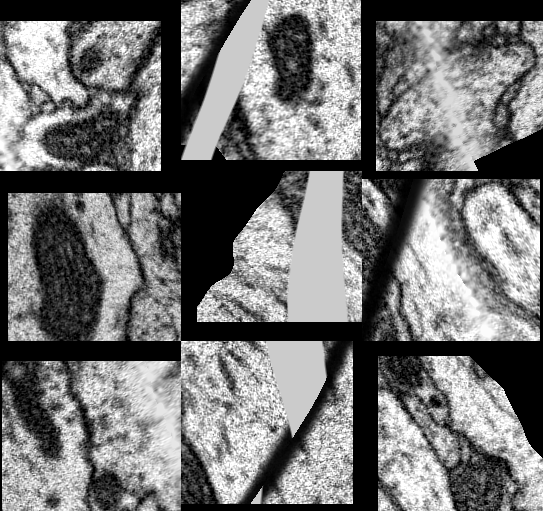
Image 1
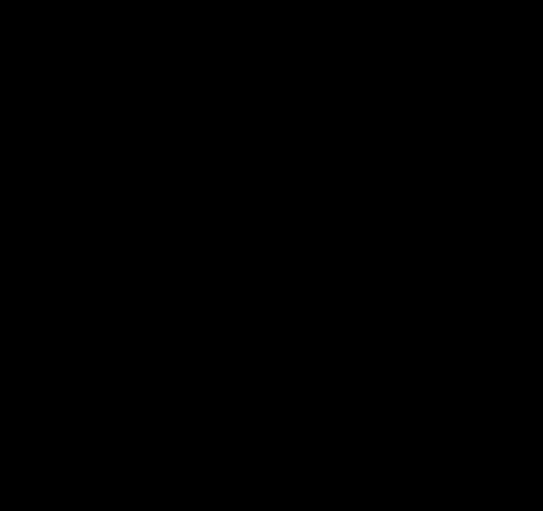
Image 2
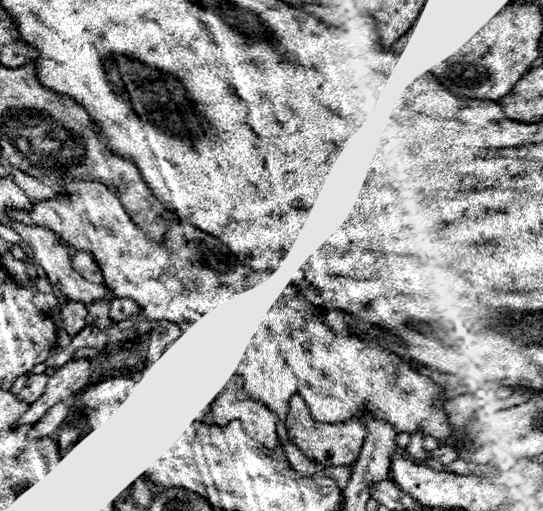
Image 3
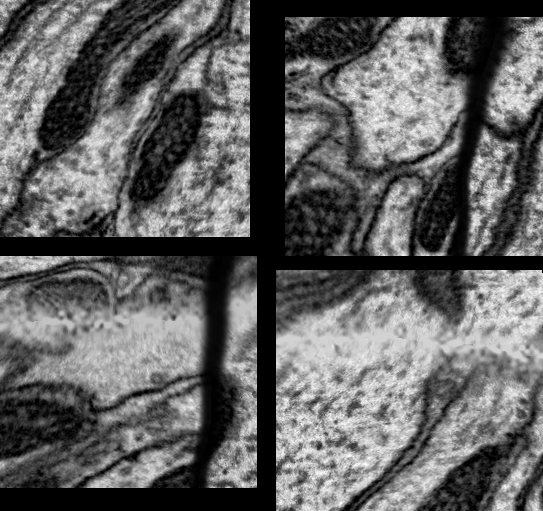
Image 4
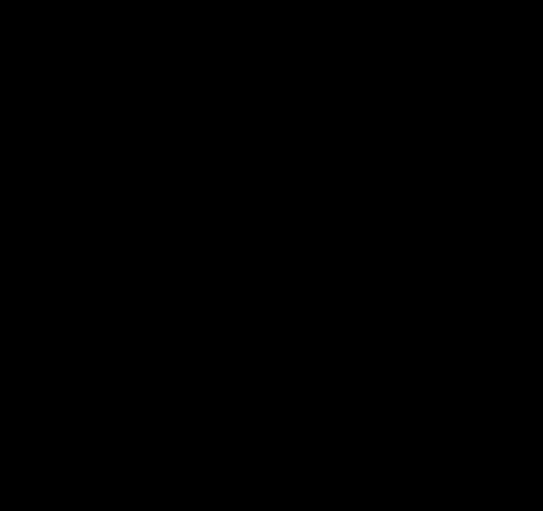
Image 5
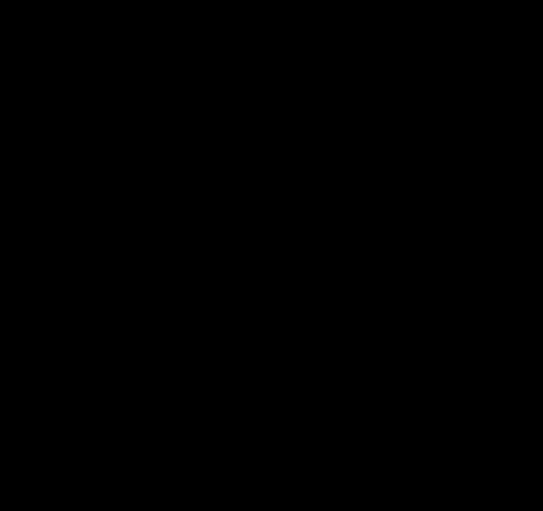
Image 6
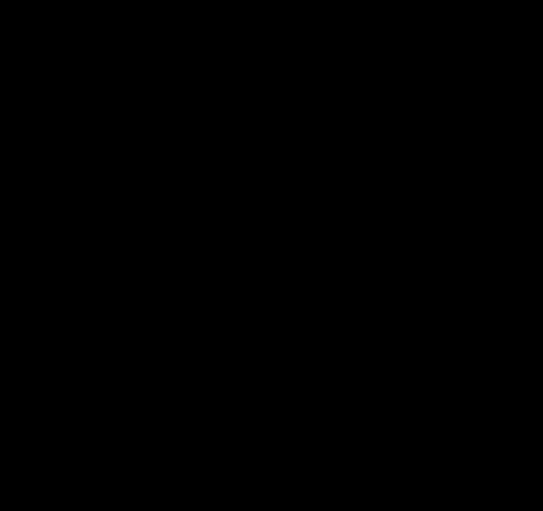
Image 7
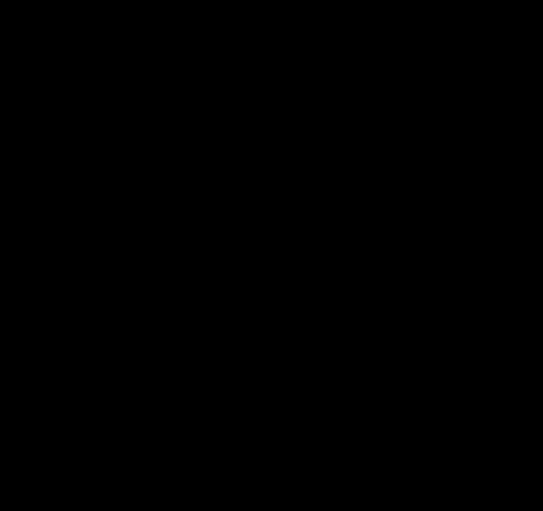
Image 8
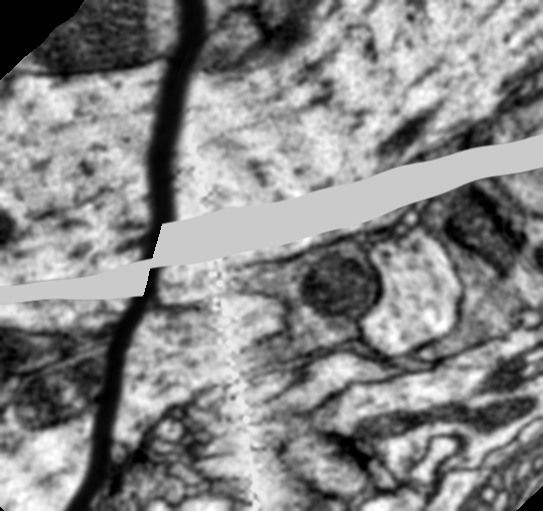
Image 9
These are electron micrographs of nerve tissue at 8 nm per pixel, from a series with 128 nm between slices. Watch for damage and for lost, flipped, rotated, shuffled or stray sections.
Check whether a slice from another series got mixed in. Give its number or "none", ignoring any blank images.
4

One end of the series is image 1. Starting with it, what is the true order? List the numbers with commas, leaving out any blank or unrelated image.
1, 3, 9

